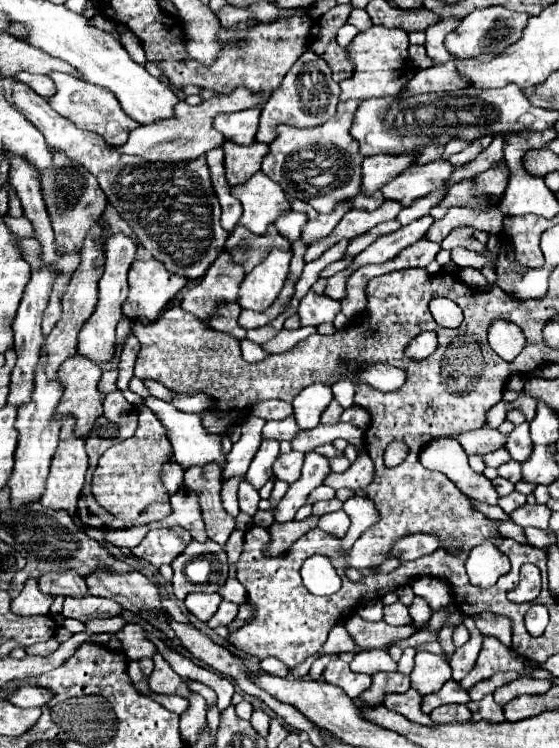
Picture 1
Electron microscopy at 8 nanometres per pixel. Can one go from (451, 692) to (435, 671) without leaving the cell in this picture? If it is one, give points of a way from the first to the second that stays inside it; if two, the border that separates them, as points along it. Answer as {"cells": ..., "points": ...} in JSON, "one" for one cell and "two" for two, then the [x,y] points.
{"cells":"two","points":[[422,695],[438,692],[443,687],[443,684],[445,684],[445,682],[448,682],[452,679]]}

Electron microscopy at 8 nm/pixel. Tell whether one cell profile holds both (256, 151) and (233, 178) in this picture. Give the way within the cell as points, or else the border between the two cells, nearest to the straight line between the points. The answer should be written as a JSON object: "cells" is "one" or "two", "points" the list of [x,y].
{"cells":"one","points":[[240,161]]}

